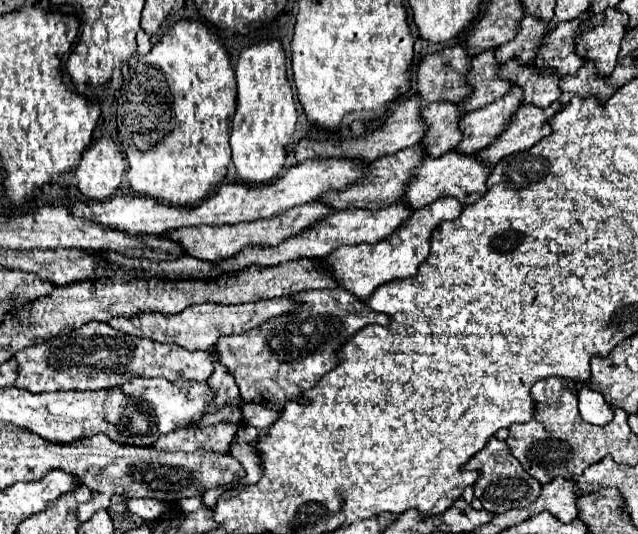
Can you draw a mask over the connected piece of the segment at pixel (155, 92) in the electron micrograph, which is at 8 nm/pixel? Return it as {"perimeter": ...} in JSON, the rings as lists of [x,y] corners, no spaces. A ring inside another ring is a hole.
{"perimeter":[[[178,20],[144,56],[134,56],[118,98],[118,140],[128,156],[130,186],[172,206],[192,206],[210,196],[231,162],[230,120],[236,112],[236,76],[224,44],[198,20]]]}

